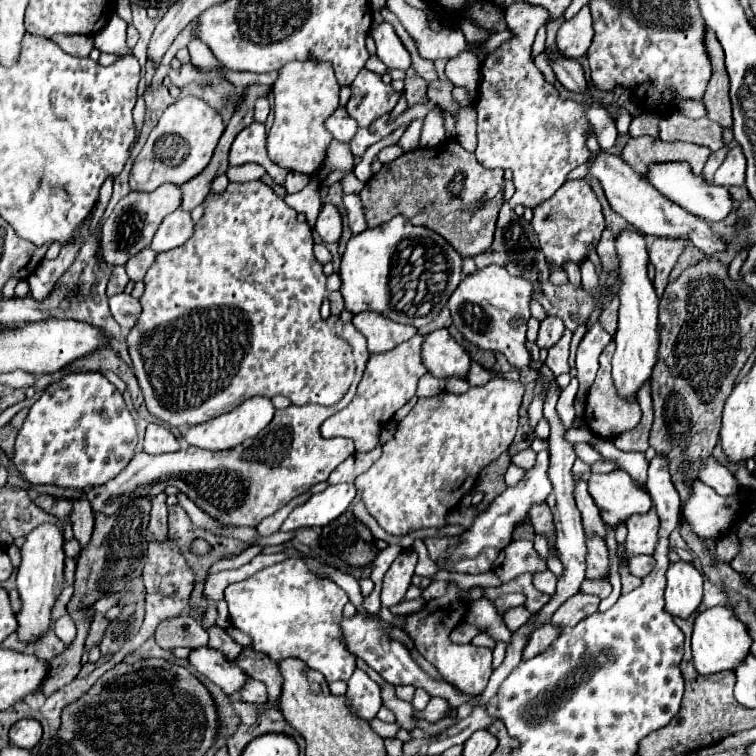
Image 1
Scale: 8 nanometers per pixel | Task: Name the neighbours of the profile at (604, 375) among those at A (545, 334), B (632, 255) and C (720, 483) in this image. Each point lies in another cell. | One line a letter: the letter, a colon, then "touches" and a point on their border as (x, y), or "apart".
A: apart
B: touches (613, 381)
C: apart

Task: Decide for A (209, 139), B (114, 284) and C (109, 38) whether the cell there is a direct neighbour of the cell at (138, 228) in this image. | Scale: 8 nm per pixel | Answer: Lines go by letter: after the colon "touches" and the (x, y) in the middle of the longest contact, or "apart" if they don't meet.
A: touches (157, 187)
B: touches (118, 264)
C: apart

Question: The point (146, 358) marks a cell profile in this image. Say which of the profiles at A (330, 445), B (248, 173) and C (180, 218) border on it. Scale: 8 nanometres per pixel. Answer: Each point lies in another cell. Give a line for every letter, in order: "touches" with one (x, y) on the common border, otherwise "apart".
A: touches (353, 373)
B: touches (245, 181)
C: touches (182, 244)

